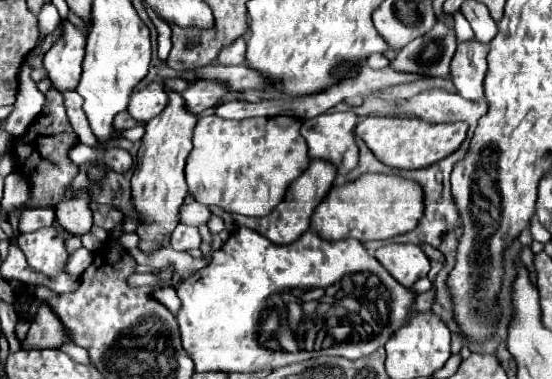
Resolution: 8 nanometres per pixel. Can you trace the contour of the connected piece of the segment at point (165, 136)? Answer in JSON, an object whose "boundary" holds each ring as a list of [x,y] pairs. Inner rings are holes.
{"boundary":[[[169,91],[169,105],[145,125],[145,135],[141,139],[141,147],[137,155],[137,167],[131,179],[131,201],[141,221],[135,233],[139,235],[139,249],[145,253],[153,253],[161,249],[163,241],[171,237],[173,229],[179,225],[179,209],[189,193],[183,167],[193,147],[191,137],[193,137],[195,123],[197,117],[185,111],[183,97]],[[159,223],[163,223],[165,229],[161,229]]]}

